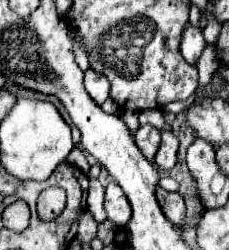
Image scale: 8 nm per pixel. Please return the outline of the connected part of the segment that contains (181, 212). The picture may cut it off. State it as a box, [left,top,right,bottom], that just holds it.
[158,189,186,227]

